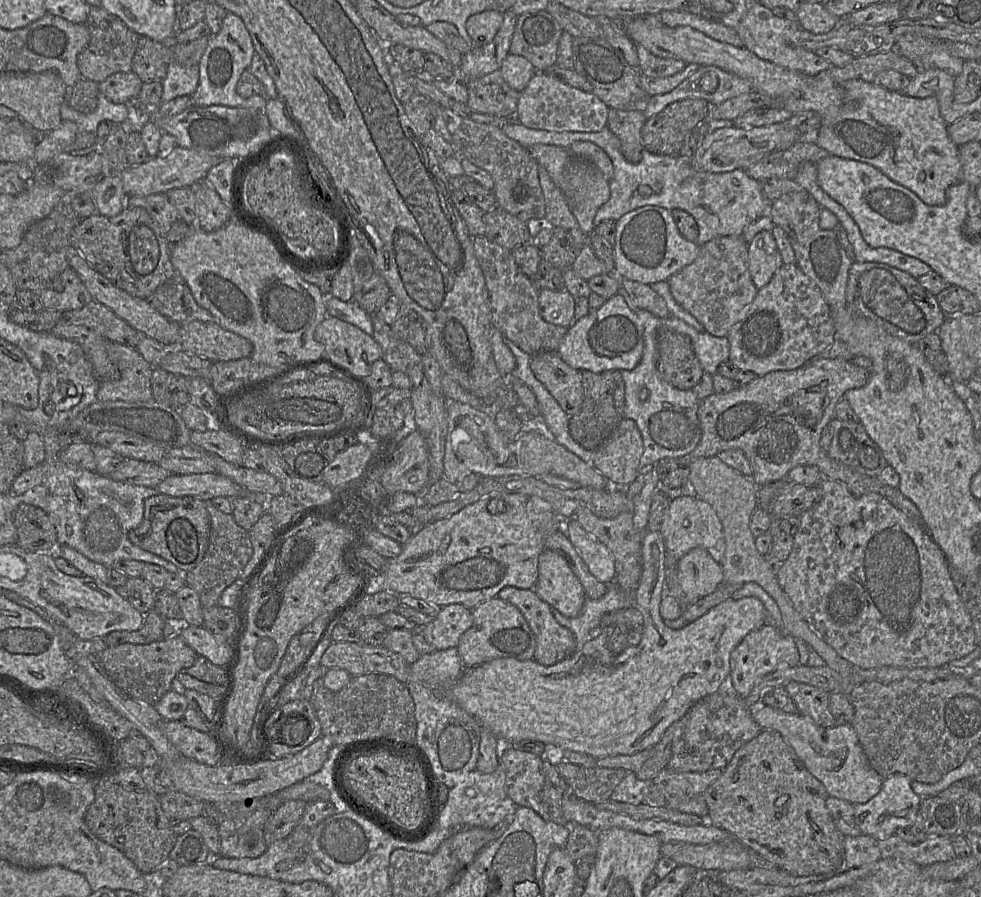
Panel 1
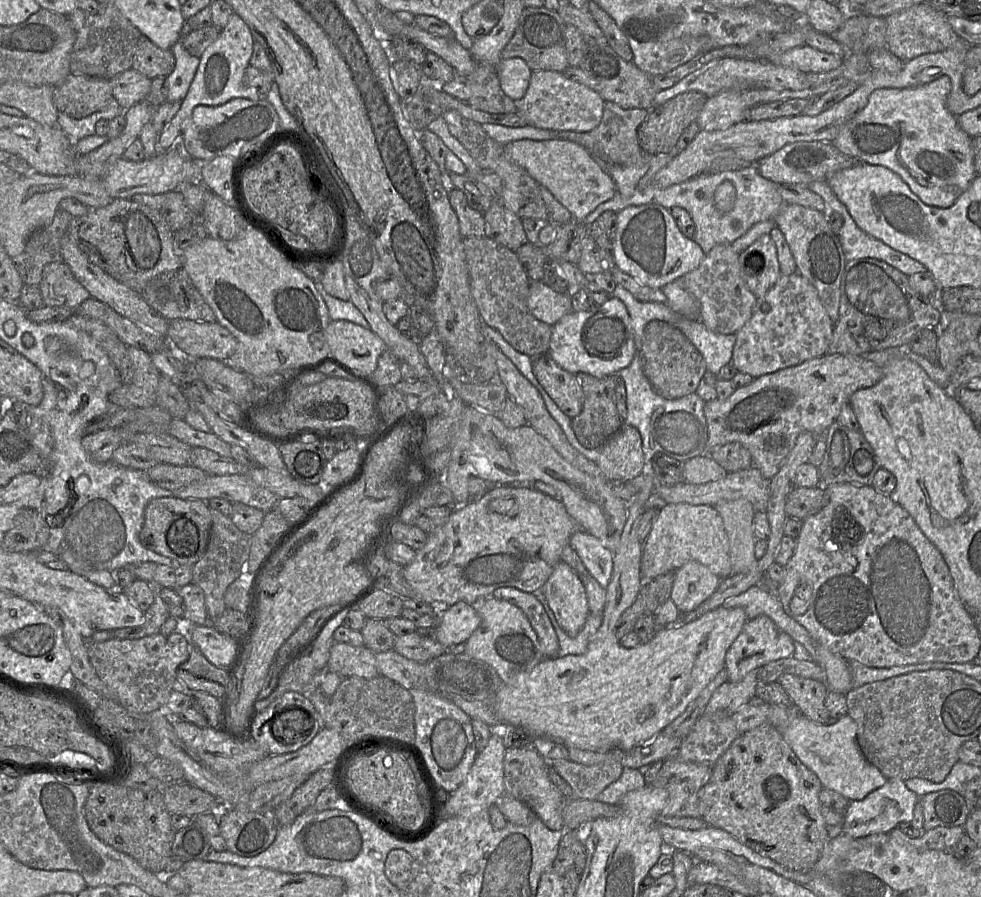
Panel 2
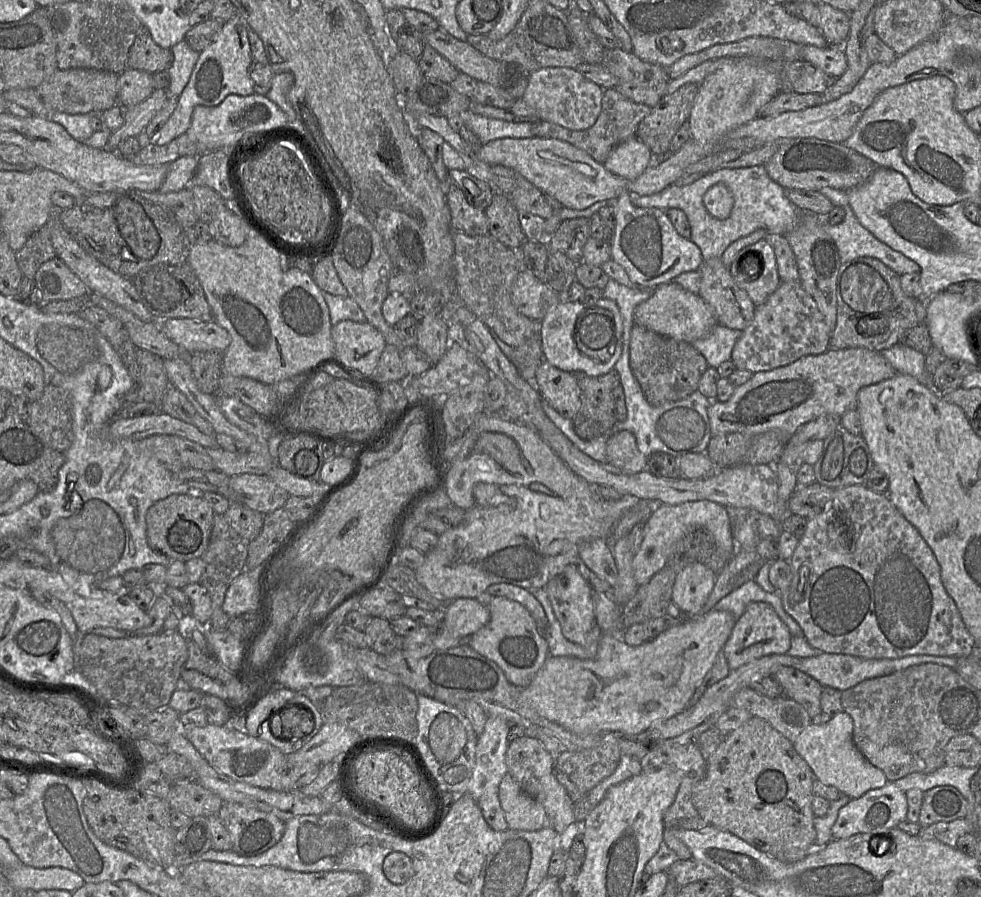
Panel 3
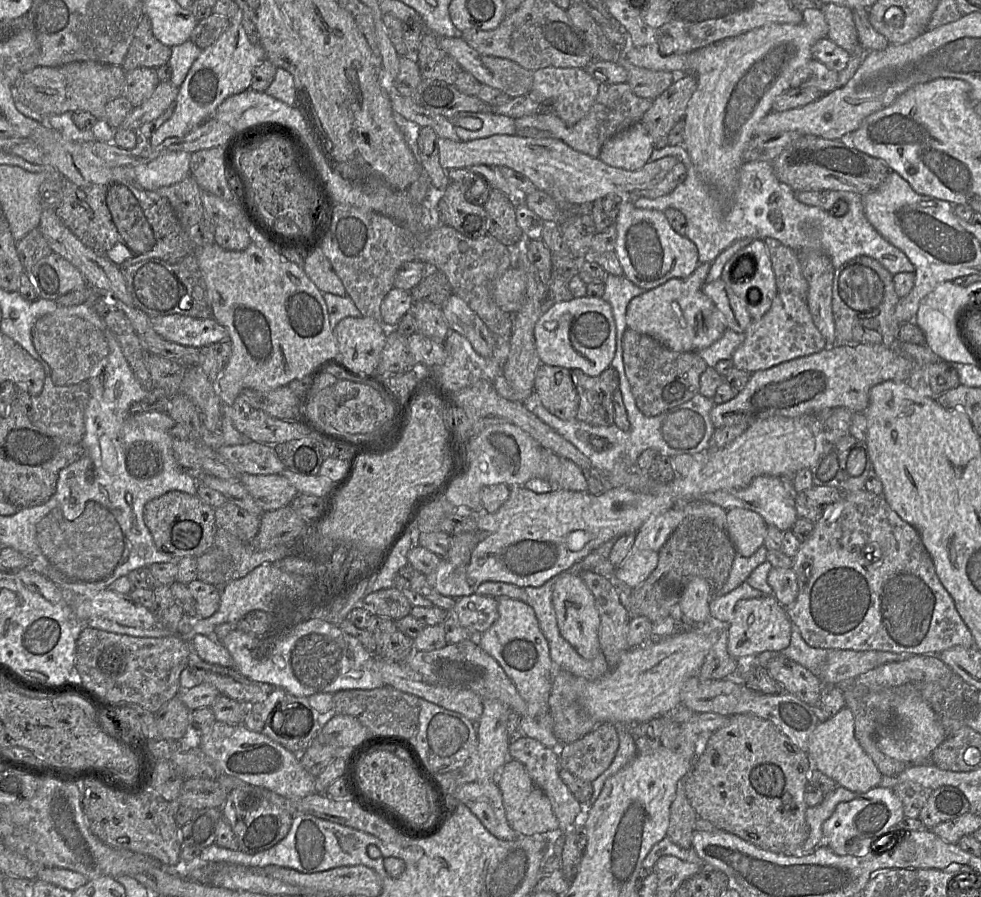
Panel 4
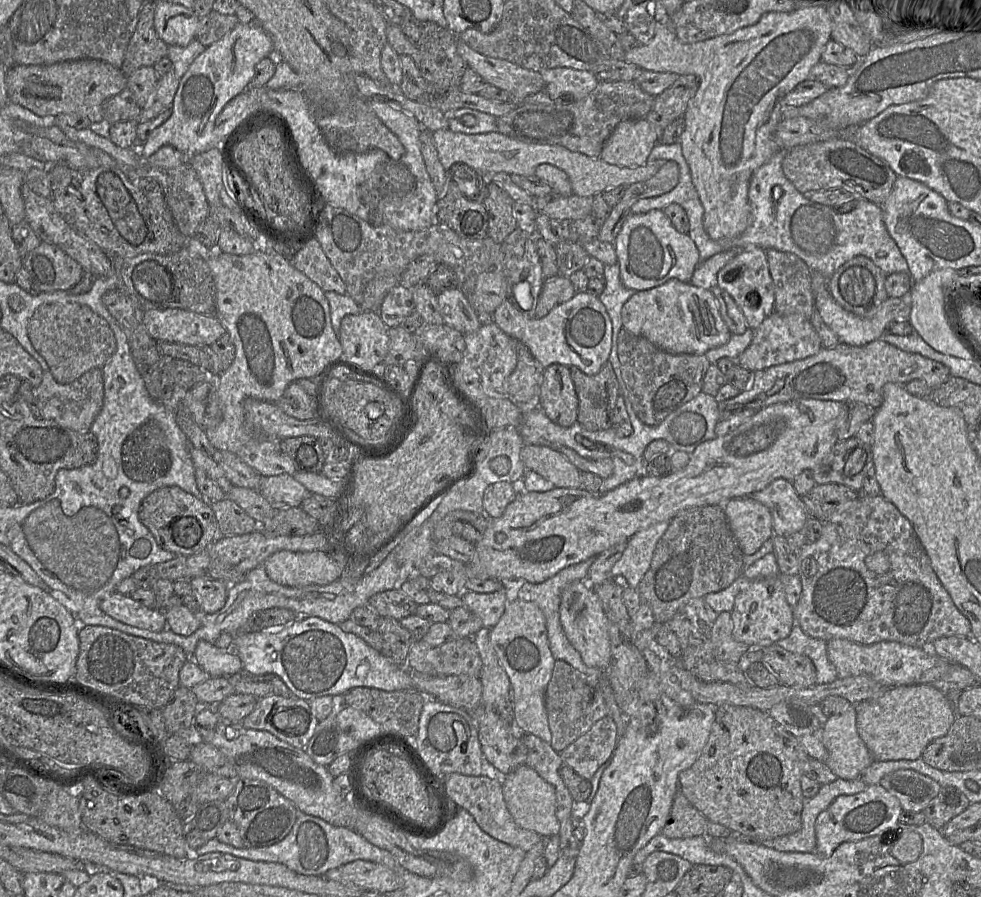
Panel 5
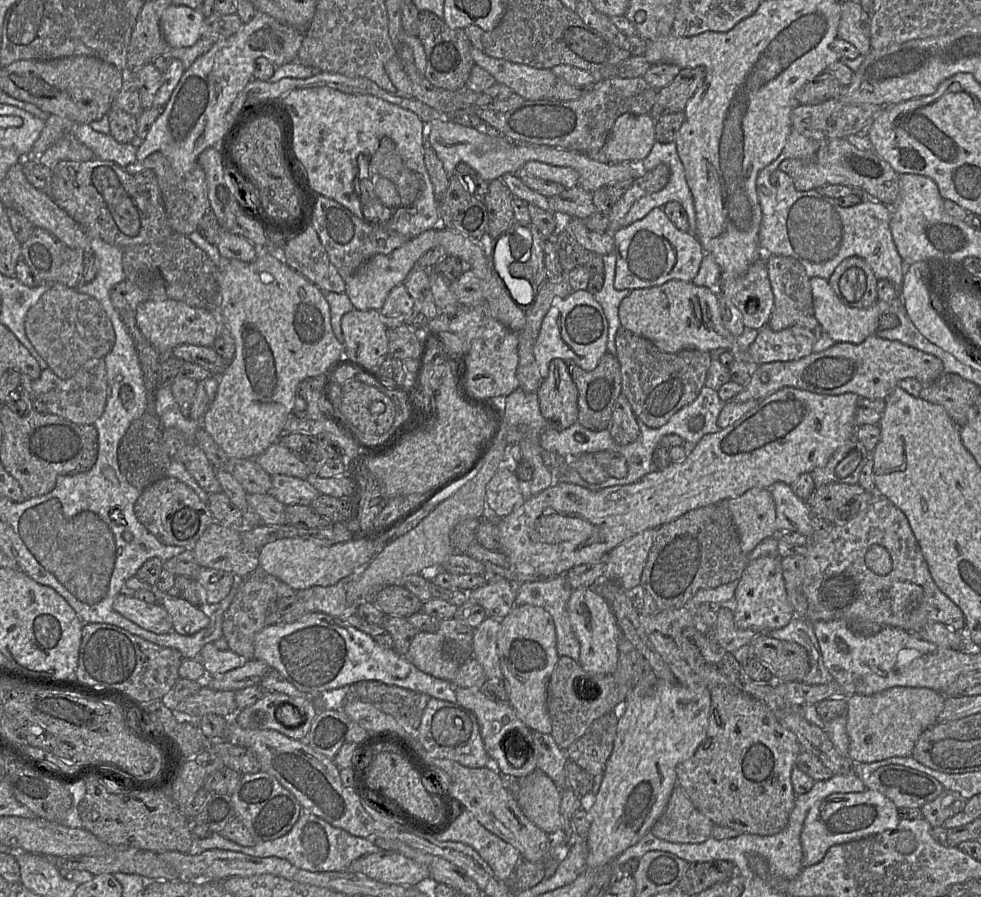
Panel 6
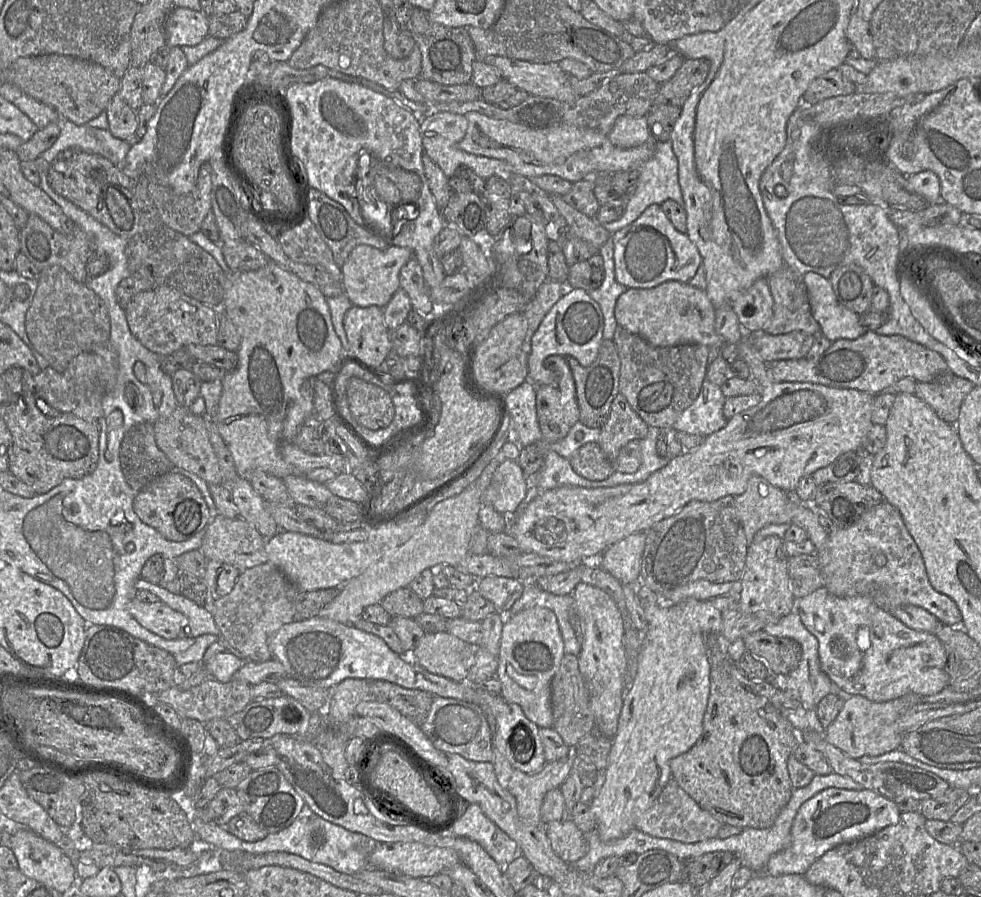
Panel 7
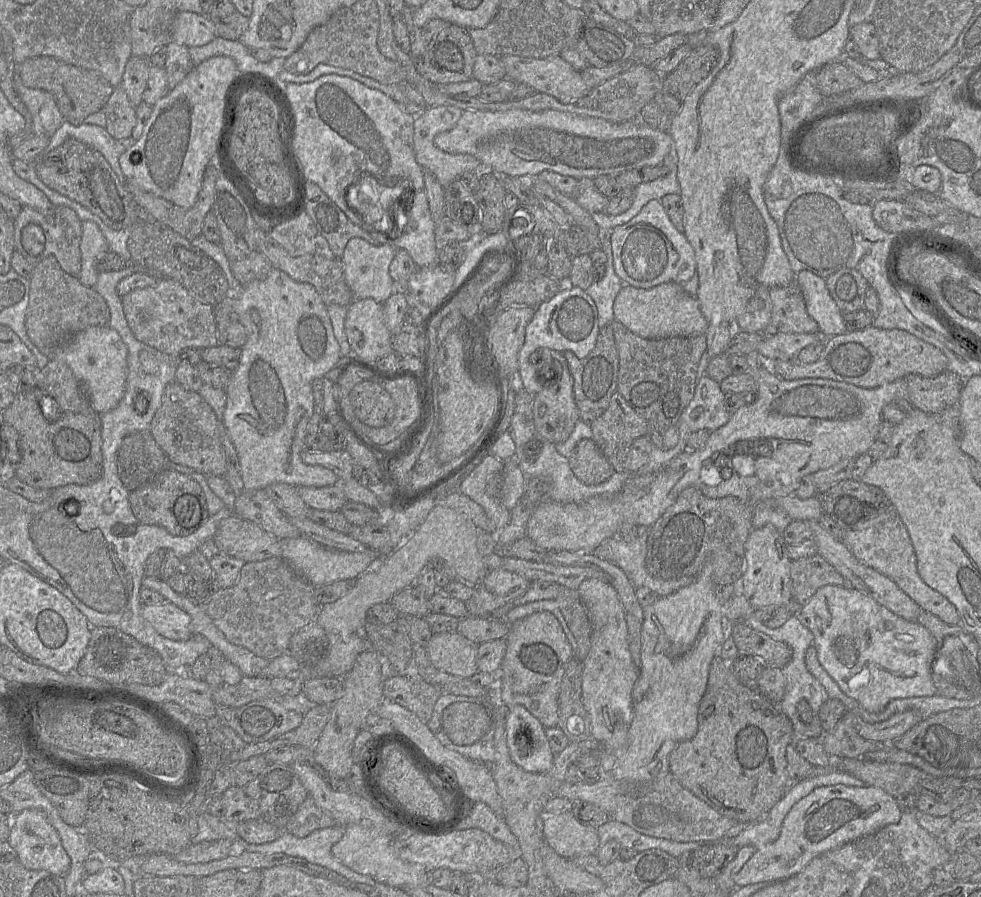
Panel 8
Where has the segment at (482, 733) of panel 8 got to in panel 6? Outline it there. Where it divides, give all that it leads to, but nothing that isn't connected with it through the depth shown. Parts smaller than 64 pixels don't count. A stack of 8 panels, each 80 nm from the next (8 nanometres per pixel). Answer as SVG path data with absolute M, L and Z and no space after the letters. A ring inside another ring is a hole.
M430 698L418 728L419 742L431 757L455 761L469 768L486 766L487 754L475 714L452 702Z

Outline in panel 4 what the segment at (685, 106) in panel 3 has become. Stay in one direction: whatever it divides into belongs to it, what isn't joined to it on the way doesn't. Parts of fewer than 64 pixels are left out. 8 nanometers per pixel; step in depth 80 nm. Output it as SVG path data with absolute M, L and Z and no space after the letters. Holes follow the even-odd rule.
M687 74L683 78L678 78L653 100L639 123L647 130L654 148L668 145L668 134L672 127L684 118L688 102L697 85L697 77L694 74Z

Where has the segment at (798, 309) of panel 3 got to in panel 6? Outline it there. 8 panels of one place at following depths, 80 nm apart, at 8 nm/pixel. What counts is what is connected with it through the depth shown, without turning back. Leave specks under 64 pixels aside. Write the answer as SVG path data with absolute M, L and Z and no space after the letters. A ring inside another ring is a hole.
M767 325L759 330L747 349L747 364L751 367L776 361L794 361L813 353L814 333L804 327L793 326L773 331Z

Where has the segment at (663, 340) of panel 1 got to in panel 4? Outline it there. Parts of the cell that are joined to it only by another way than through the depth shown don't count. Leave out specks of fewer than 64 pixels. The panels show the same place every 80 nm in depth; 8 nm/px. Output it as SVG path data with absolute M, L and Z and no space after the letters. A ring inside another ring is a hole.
M627 328L622 337L626 377L638 409L647 417L657 416L692 399L700 388L706 361L697 352L676 352L656 339Z

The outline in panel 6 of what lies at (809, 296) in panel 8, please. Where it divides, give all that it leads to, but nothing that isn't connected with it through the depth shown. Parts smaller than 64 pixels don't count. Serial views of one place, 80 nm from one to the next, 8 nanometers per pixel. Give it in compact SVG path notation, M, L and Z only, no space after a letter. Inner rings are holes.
M820 277L810 278L811 293L815 317L824 331L837 343L862 343L868 336L875 334L879 327L879 318L886 313L896 315L896 310L902 305L902 292L890 302L877 300L867 308L855 308L845 305L835 294L826 279Z

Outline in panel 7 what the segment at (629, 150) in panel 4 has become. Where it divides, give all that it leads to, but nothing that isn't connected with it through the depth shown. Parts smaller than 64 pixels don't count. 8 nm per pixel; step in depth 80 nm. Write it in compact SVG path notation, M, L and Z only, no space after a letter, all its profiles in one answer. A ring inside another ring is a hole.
M623 115L617 118L608 134L610 142L619 148L633 148L646 143L652 135L646 117Z

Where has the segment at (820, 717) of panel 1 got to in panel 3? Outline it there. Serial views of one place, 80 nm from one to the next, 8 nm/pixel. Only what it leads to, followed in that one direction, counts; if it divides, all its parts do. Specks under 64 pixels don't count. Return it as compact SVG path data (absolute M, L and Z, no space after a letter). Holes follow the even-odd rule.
M791 666L779 668L773 677L784 690L784 694L801 704L813 720L822 715L821 692L823 686L808 674Z

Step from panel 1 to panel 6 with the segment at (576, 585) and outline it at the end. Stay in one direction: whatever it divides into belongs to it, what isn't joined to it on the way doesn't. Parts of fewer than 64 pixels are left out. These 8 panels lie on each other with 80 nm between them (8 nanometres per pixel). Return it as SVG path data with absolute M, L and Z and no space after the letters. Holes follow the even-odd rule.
M590 586L574 589L567 602L572 629L580 643L579 665L589 673L613 674L618 666L621 629L609 602Z

